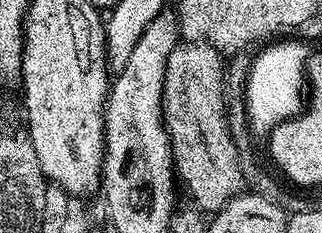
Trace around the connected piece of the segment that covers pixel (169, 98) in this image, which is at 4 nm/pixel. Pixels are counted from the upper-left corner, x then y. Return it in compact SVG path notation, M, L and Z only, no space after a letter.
M203 41L177 43L166 61L162 109L164 128L172 146L172 162L179 182L183 186L185 183L192 194L191 202L204 213L221 211L245 190L240 155L232 140L234 131L228 125L224 109L224 68L221 52Z

